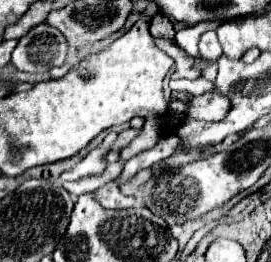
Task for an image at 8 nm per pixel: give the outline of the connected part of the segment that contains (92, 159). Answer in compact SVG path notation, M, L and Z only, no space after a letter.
M113 132L107 134L105 142L103 142L99 148L91 150L77 166L73 166L71 170L63 172L63 174L61 174L61 180L81 180L81 178L85 178L85 176L105 172L105 168L107 168L107 164L105 164L105 154L109 152L111 144L113 144Z

